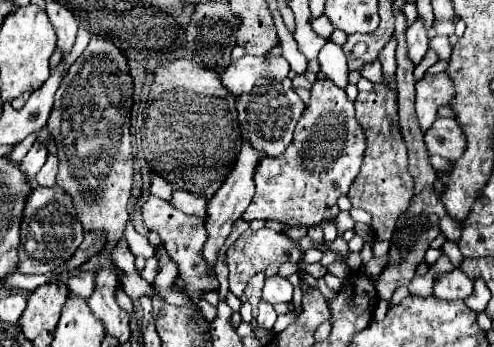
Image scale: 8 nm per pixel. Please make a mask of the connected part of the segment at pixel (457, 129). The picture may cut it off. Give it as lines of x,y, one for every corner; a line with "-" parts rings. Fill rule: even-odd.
437,117
433,127
425,131
425,145
429,155
439,155
449,161
457,161
467,149
467,139
457,119

